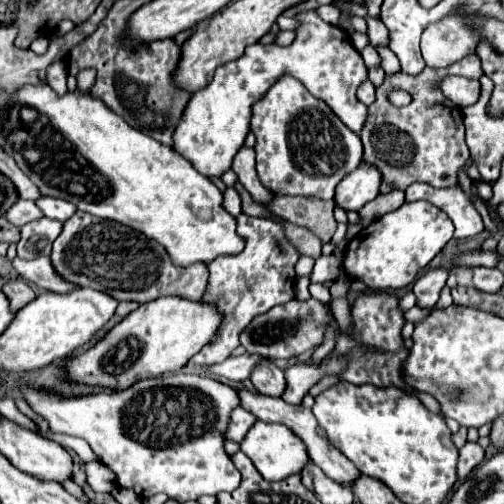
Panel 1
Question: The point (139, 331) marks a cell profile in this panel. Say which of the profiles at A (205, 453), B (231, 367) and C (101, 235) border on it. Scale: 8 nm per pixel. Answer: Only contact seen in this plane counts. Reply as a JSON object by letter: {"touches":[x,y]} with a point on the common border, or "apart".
{"A":{"touches":[138,381]},"B":"apart","C":{"touches":[170,295]}}

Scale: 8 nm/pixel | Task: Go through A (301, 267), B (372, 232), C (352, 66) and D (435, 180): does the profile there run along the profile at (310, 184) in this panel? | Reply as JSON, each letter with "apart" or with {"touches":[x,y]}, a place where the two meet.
{"A":"apart","B":"apart","C":{"touches":[309,93]},"D":{"touches":[362,146]}}

